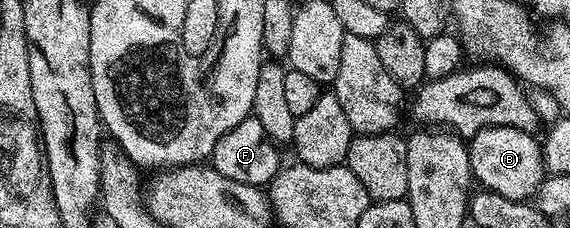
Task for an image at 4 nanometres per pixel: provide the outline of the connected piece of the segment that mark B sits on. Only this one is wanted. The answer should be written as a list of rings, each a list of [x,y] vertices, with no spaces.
[[[484,127],[479,129],[468,140],[468,152],[472,178],[486,191],[499,193],[505,199],[516,199],[518,201],[529,201],[534,198],[539,185],[546,177],[545,156],[540,142],[533,140],[534,136],[527,131],[520,131],[514,127]]]

